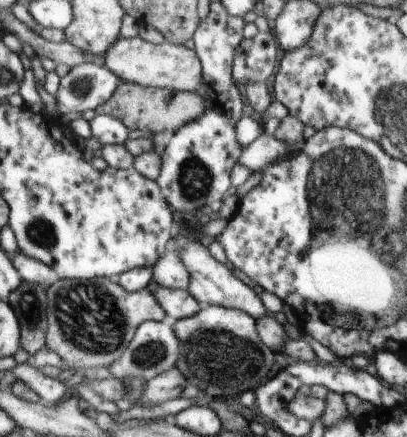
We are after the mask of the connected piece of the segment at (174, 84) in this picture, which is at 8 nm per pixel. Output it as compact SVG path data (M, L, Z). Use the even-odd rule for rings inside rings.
M121 36L105 56L106 67L118 74L122 81L184 92L198 93L204 89L201 58L195 49L172 43L152 44L142 37L130 40Z

